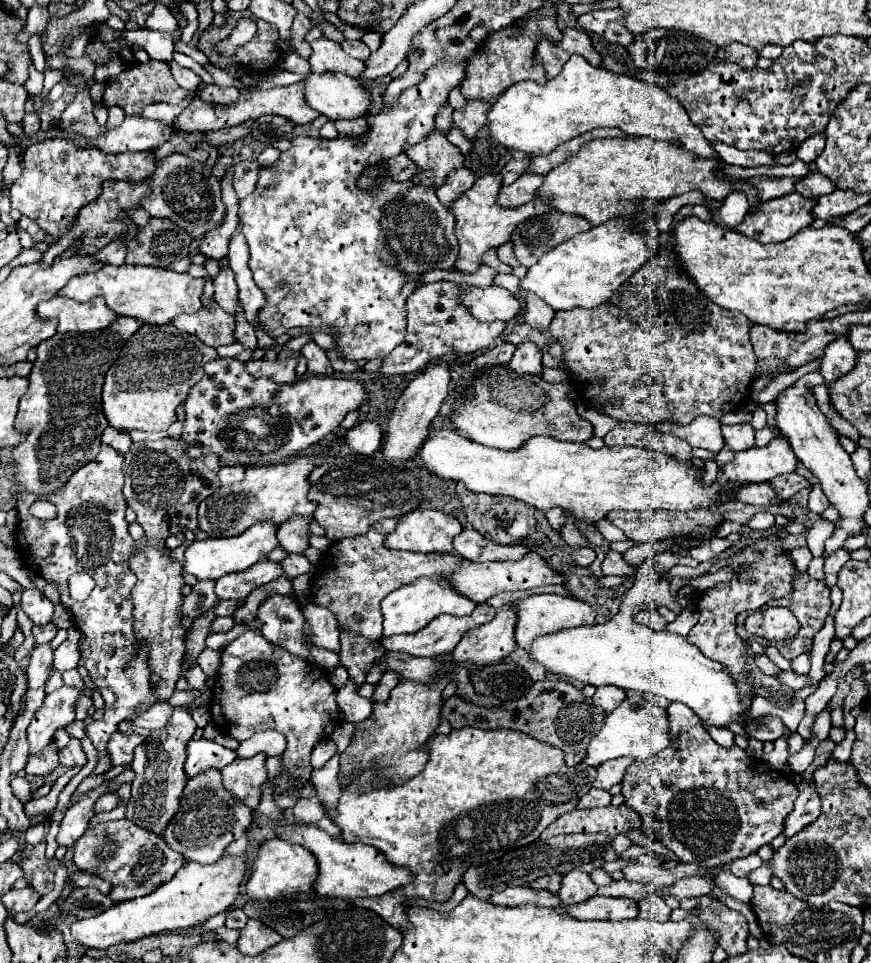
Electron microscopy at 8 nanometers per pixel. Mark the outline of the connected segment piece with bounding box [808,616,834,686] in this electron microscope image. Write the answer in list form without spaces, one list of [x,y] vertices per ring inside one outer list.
[[[834,616],[826,618],[826,624],[814,638],[814,646],[810,650],[810,686],[818,686],[820,680],[826,676],[824,672],[824,656],[830,650],[830,642],[834,640]]]

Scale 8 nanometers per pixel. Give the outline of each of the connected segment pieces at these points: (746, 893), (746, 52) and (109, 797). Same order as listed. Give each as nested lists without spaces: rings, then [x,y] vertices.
[[[720,870],[716,874],[716,884],[732,898],[736,898],[742,904],[748,904],[752,898],[752,884],[748,878],[738,878],[730,870]]]
[[[734,42],[732,46],[728,46],[728,50],[718,50],[716,52],[716,60],[724,60],[724,62],[736,62],[740,66],[746,68],[754,68],[758,62],[758,52],[750,46],[742,46],[738,42]]]
[[[104,794],[98,802],[96,802],[96,814],[98,812],[110,812],[120,804],[120,796],[118,794]]]

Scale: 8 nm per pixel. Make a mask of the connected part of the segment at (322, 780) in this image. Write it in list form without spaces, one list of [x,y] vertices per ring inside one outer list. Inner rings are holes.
[[[328,760],[322,768],[312,770],[312,778],[310,782],[316,786],[318,792],[318,800],[326,810],[326,816],[330,820],[336,820],[336,806],[338,806],[338,798],[340,798],[340,784],[338,784],[338,770],[340,770],[340,760]]]

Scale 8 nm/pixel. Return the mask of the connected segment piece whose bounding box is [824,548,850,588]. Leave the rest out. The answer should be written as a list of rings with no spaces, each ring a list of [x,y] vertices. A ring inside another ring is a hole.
[[[838,548],[836,552],[832,552],[826,562],[824,562],[824,574],[826,574],[826,584],[832,588],[836,584],[836,576],[840,572],[840,568],[850,560],[850,552],[846,548]]]

